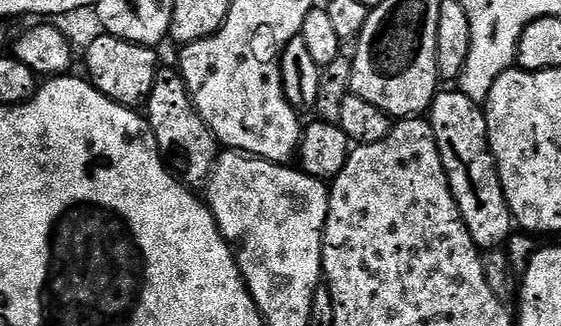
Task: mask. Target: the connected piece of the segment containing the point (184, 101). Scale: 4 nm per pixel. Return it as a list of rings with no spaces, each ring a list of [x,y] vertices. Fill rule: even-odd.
[[[157,70],[154,87],[148,94],[146,118],[148,128],[154,133],[160,147],[160,154],[164,156],[165,164],[170,165],[178,182],[189,189],[203,188],[216,163],[218,144],[206,121],[202,121],[198,109],[192,104],[179,70]]]

